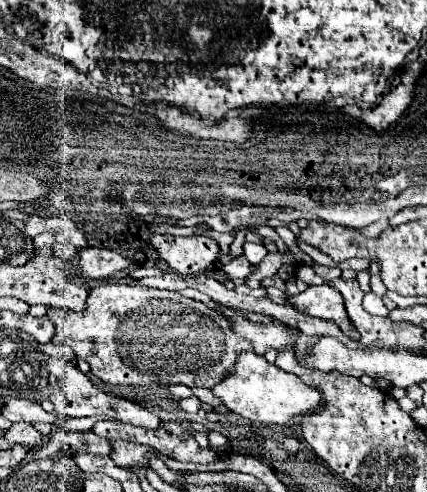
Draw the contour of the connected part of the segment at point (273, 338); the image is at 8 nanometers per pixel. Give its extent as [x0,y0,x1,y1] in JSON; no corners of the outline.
[221,309,297,355]

